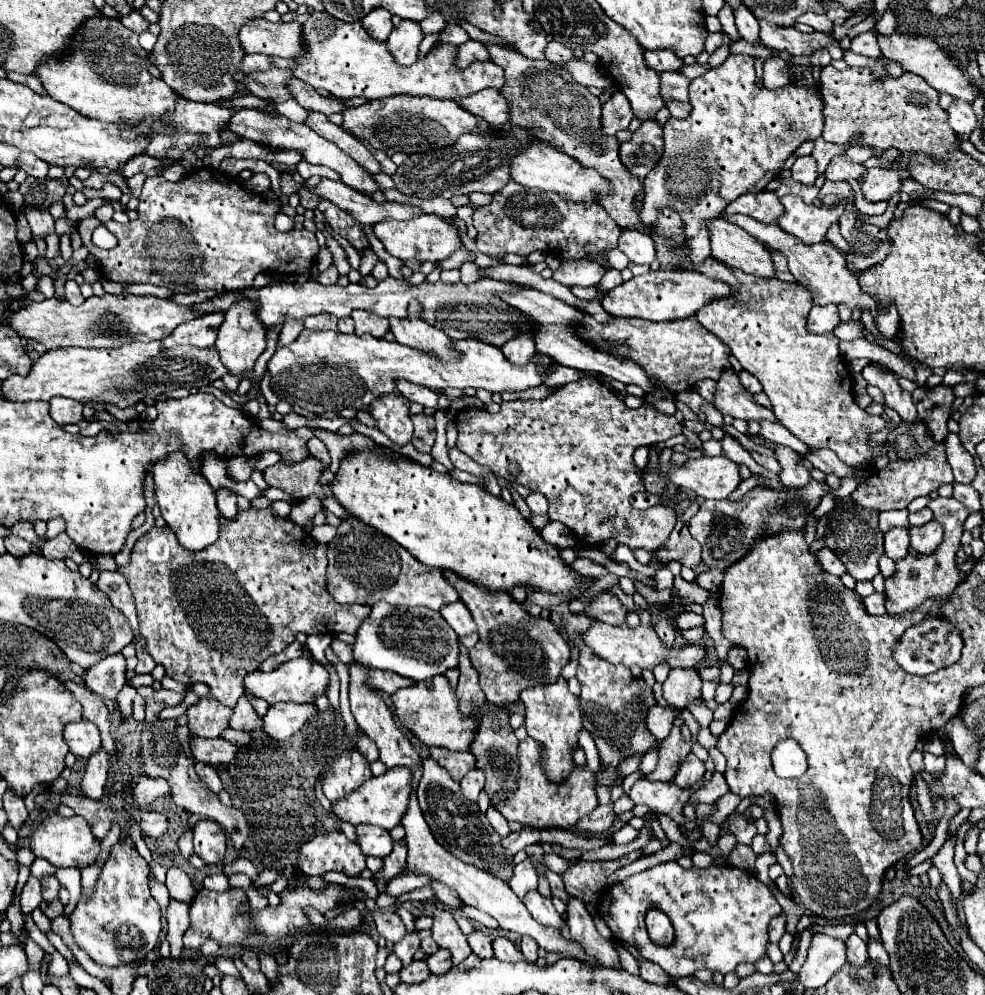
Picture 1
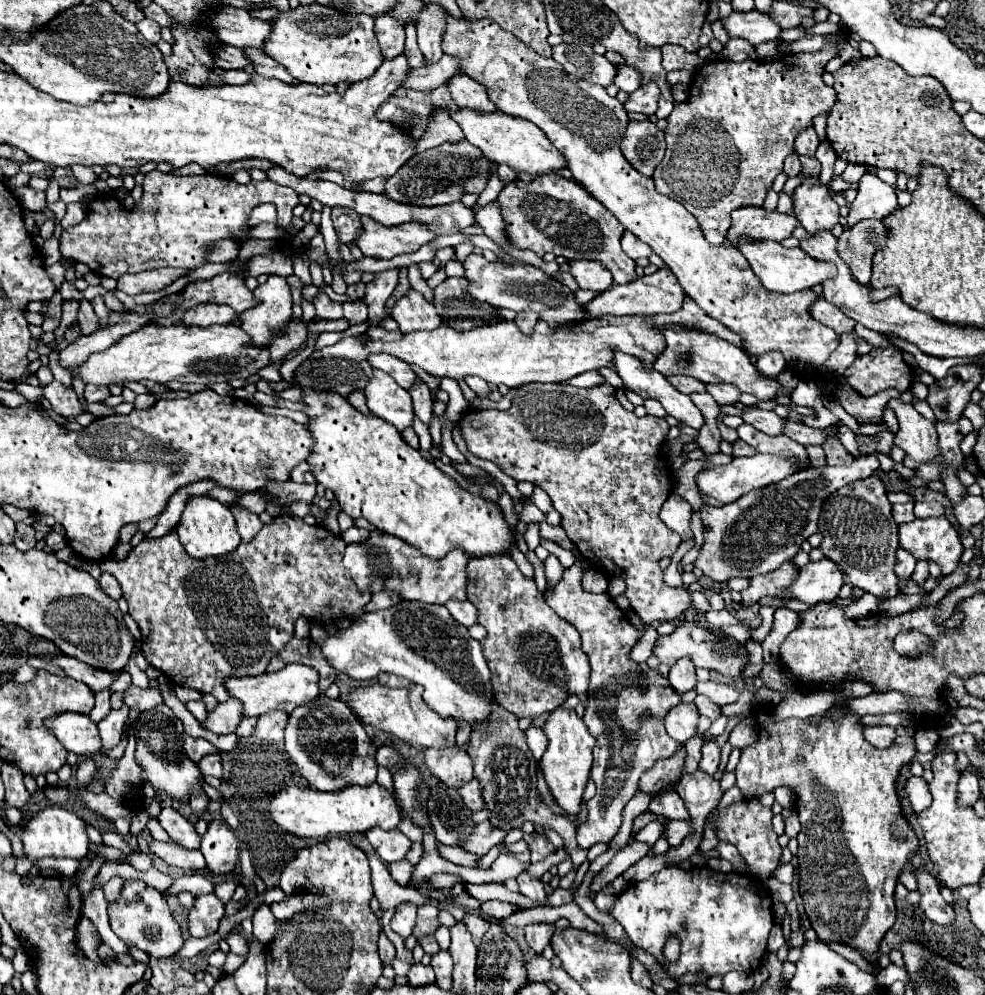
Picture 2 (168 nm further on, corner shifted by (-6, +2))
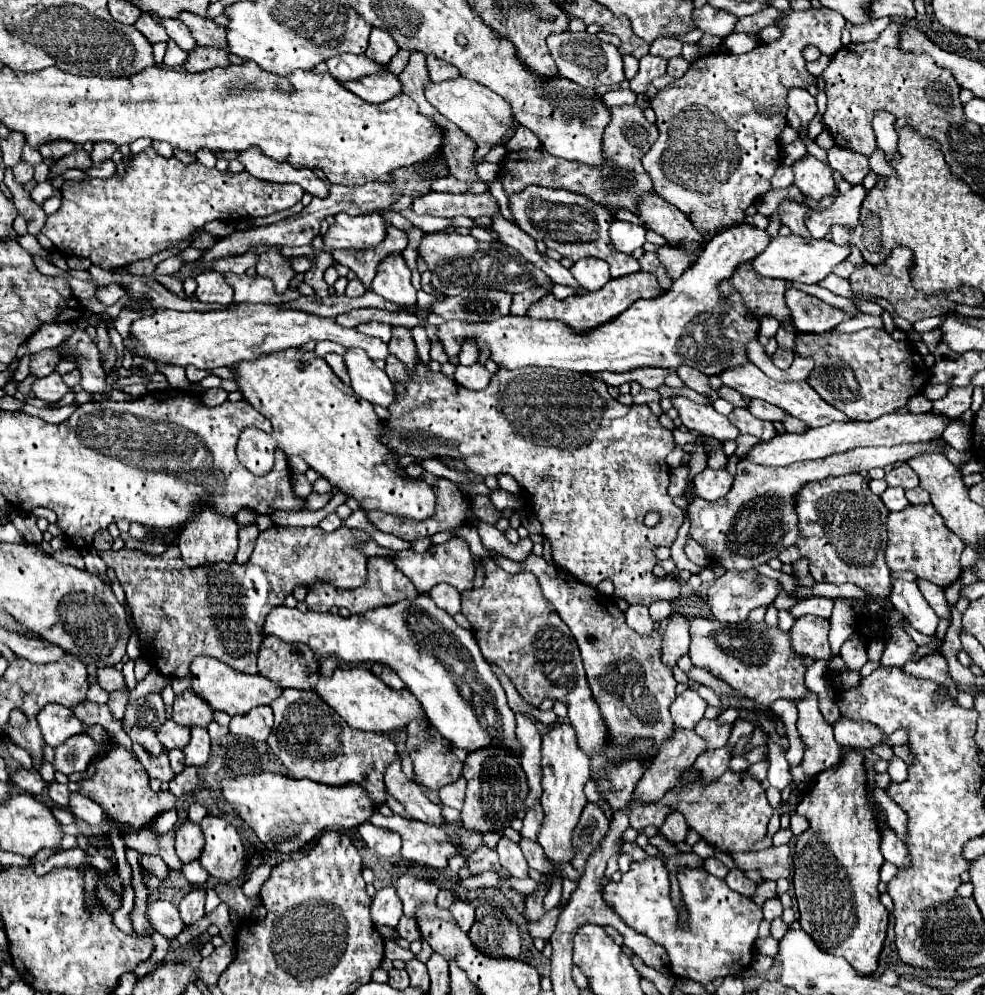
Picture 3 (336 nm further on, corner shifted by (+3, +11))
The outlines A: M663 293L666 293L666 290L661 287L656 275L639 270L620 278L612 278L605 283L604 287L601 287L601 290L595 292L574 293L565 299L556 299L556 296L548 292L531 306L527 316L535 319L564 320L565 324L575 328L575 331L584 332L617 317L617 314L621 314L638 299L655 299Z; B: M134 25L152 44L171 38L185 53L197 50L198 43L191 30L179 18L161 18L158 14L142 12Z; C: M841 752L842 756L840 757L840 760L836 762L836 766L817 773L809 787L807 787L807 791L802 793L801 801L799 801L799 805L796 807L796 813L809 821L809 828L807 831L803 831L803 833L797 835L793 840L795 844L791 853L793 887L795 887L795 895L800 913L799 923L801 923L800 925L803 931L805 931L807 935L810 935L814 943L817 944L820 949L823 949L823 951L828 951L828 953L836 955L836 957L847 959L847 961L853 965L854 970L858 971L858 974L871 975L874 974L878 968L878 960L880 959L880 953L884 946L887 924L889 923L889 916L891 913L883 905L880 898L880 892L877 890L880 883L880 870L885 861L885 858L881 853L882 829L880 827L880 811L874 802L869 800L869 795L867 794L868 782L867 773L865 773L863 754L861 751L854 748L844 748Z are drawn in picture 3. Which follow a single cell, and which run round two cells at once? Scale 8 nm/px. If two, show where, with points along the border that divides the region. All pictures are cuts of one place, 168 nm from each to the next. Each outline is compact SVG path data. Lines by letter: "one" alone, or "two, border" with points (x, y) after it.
A: one
B: two, border (152, 13), (151, 16), (164, 29), (169, 38)
C: one

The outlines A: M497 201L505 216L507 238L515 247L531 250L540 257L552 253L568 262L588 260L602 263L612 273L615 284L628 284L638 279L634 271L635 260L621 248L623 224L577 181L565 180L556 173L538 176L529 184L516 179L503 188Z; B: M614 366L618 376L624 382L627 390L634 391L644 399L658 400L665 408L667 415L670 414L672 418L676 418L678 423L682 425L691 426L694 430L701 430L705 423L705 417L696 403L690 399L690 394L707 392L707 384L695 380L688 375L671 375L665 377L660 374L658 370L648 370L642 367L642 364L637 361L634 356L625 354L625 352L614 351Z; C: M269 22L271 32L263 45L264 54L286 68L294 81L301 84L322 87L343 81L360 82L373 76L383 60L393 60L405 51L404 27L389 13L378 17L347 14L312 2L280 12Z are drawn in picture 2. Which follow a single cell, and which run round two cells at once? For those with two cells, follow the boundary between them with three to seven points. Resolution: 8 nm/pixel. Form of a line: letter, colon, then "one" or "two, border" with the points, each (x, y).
A: one
B: two, border (667, 377), (679, 391), (689, 395)
C: two, border (375, 17), (373, 30), (383, 59)

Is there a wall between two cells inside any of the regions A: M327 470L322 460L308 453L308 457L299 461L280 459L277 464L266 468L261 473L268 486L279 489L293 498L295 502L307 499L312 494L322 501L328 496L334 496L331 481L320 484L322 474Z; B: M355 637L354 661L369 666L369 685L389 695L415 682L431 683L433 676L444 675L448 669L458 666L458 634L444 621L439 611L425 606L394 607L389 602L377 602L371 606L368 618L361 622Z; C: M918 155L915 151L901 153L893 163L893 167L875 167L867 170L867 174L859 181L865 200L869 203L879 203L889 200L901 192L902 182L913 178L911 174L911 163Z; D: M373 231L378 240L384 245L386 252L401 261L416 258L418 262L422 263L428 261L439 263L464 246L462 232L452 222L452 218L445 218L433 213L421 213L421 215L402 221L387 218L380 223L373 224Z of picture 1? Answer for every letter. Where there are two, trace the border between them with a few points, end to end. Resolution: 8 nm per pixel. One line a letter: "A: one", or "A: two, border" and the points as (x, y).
A: one
B: two, border (371, 669), (378, 668), (394, 671), (415, 681)
C: one
D: one

